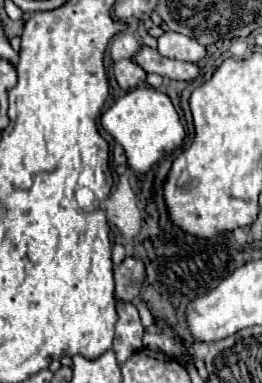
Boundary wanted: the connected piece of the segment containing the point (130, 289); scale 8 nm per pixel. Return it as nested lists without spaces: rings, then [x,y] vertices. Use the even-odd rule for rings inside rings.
[[[125,257],[123,263],[115,267],[115,299],[135,301],[143,285],[143,279],[143,263],[135,257]]]

